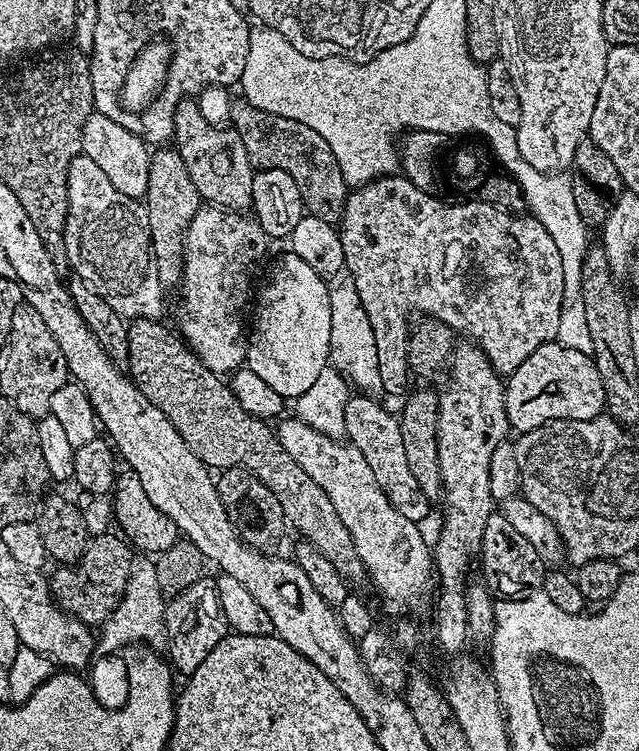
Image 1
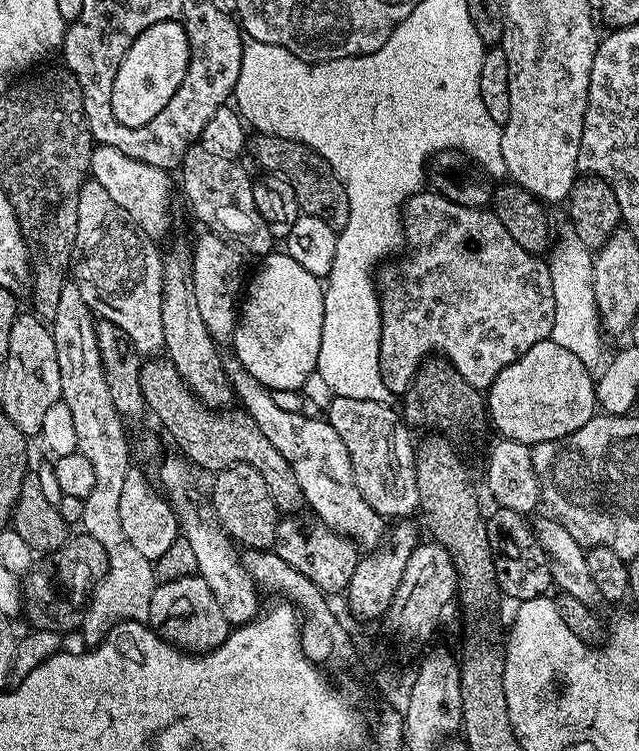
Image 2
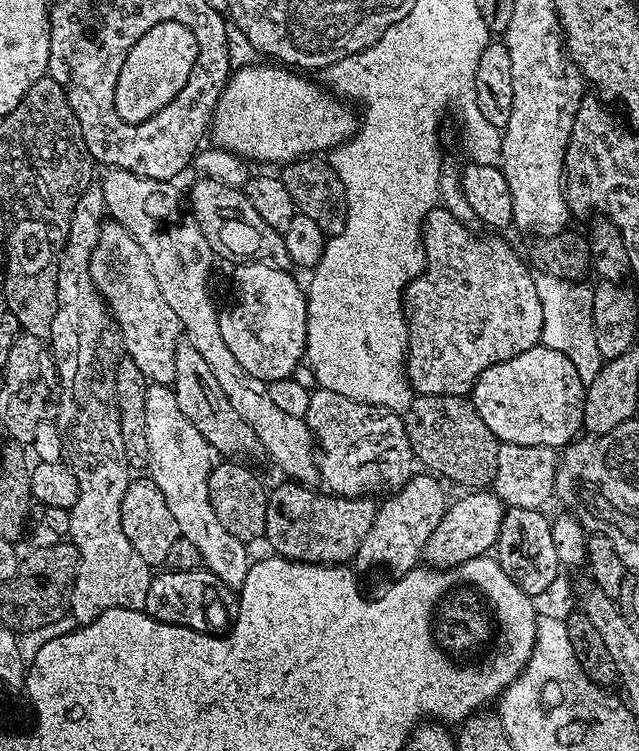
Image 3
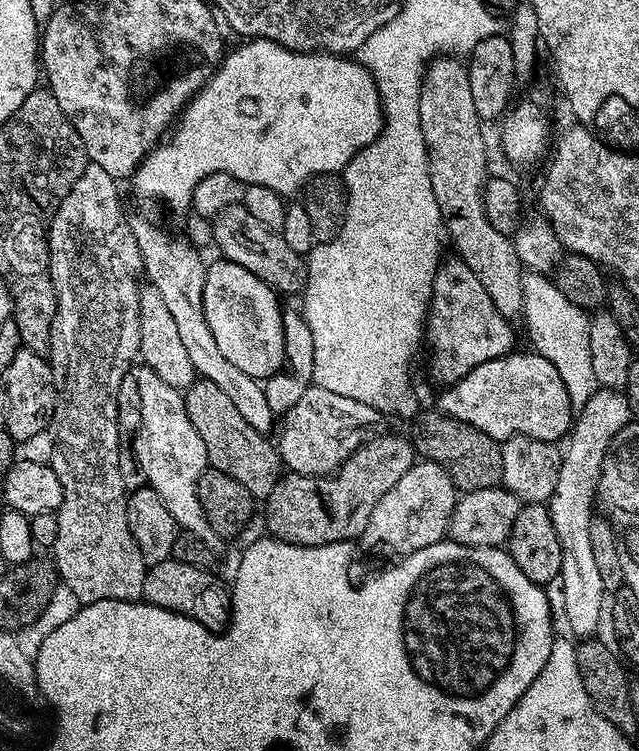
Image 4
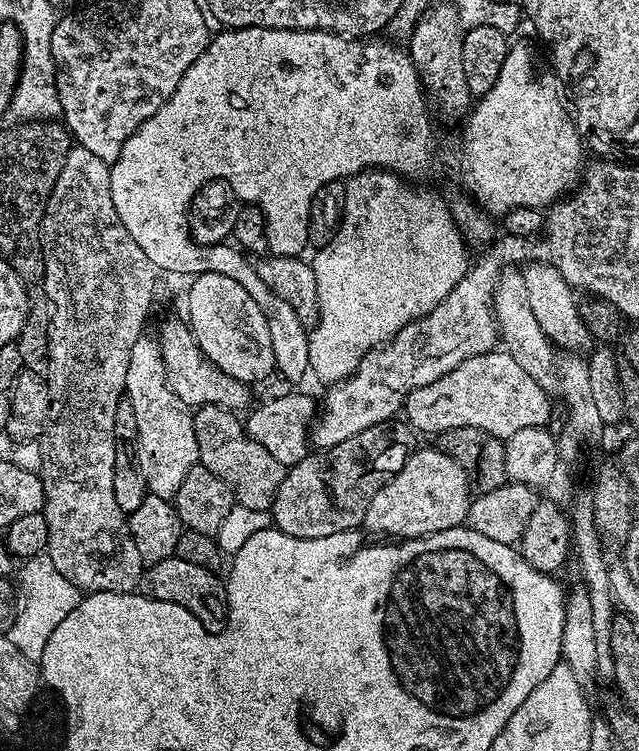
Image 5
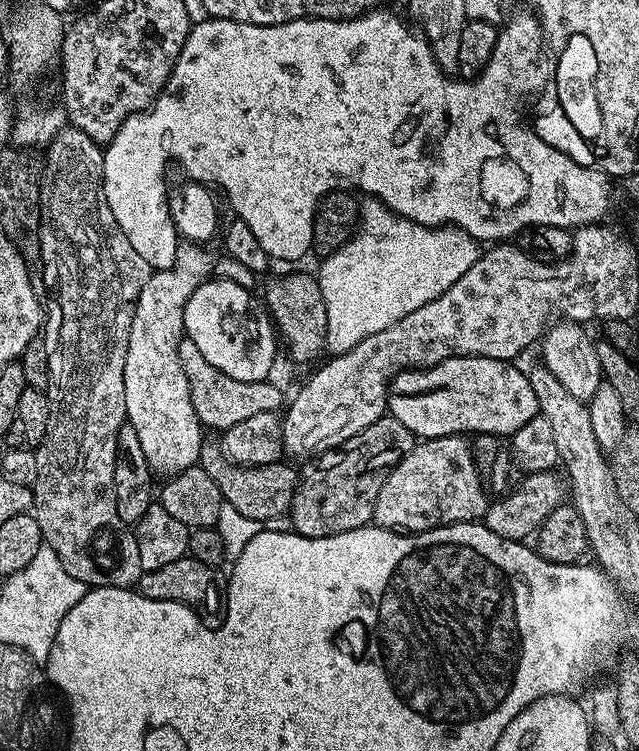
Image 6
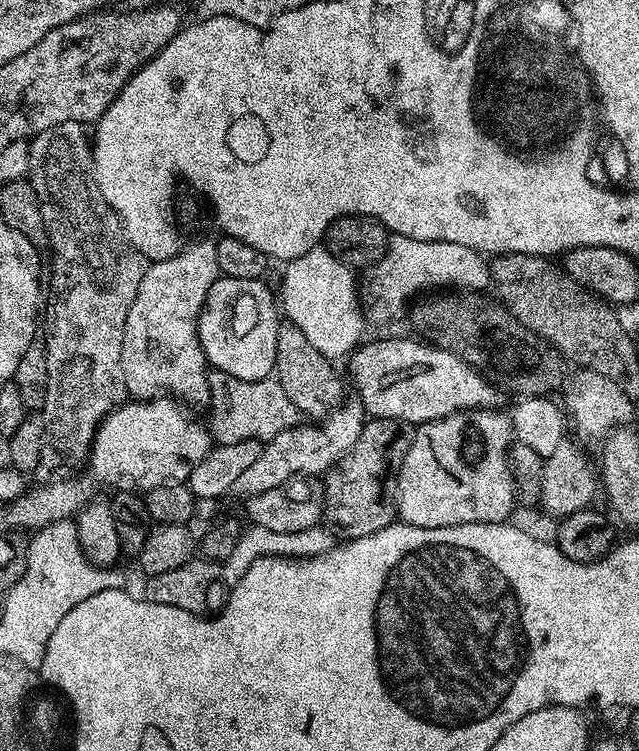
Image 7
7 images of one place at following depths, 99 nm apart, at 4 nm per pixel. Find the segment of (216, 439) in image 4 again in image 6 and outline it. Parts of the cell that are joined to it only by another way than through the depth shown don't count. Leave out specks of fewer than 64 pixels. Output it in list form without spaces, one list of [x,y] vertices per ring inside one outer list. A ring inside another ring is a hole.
[[[216,446],[201,447],[198,461],[199,467],[216,480],[224,504],[234,506],[234,510],[246,518],[261,522],[289,515],[292,500],[296,497],[298,472],[284,463],[263,464],[261,468],[238,468],[231,466]]]

